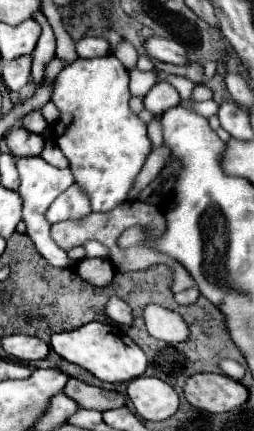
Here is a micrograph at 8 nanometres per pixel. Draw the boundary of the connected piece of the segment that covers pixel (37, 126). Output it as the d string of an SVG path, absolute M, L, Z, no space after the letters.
M30 112L28 116L24 116L22 120L22 128L26 128L32 134L42 134L48 128L48 122L42 118L40 112Z

